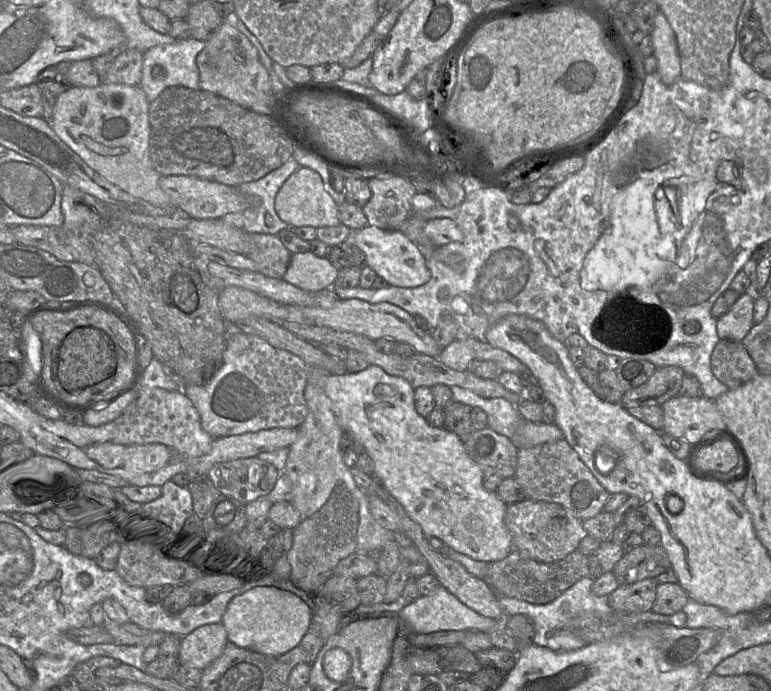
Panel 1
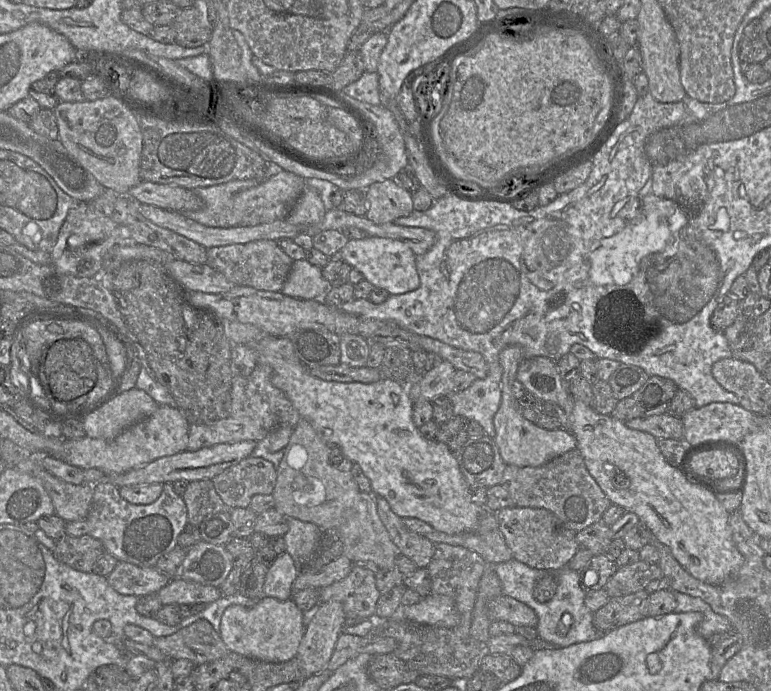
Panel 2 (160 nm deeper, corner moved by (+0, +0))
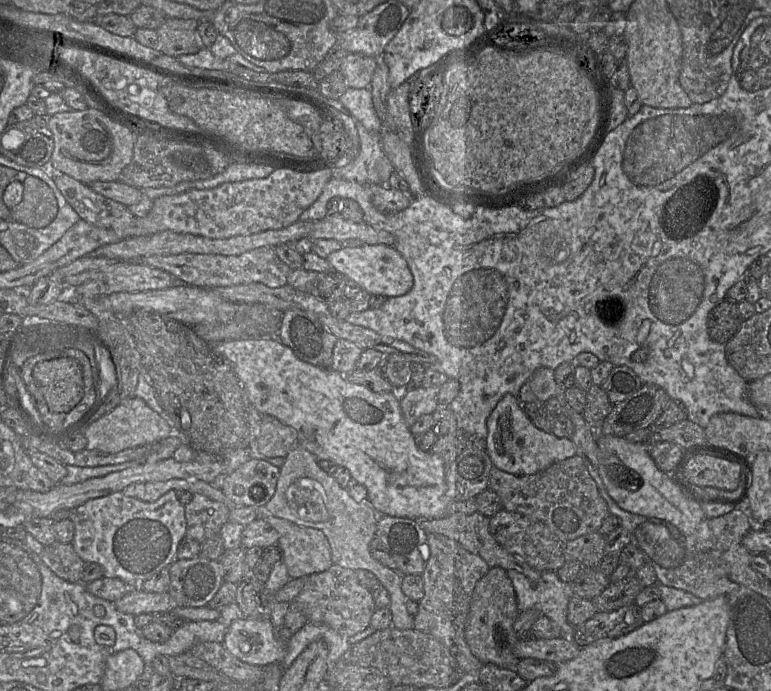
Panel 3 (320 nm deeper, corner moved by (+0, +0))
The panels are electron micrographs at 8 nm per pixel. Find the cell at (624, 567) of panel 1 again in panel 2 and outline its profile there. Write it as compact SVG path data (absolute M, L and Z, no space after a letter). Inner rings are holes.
M639 560L619 567L604 589L610 598L625 596L645 589L651 581L661 577L663 573L658 564Z

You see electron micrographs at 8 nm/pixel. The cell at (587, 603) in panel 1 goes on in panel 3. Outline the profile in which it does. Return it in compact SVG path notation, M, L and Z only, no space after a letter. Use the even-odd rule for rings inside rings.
M516 570L506 571L515 589L519 611L538 610L560 628L560 637L573 639L576 627L567 619L568 604L574 597L572 584L562 581L554 571L542 572L536 583Z

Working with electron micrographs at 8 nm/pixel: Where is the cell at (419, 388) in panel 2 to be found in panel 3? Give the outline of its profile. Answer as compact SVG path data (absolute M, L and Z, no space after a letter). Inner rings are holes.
M420 386L400 393L401 411L409 428L420 416L432 414L438 408L439 388Z

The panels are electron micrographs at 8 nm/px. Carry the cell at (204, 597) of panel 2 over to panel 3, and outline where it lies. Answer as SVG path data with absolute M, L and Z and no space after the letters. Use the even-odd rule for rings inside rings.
M141 589L125 594L114 603L118 611L134 616L145 613L168 612L178 607L177 602L167 591L153 593Z

